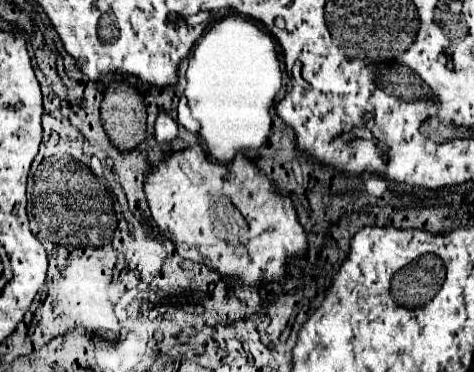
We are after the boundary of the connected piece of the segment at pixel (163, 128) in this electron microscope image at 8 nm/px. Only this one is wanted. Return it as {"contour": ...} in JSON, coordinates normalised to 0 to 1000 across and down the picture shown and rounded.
{"contour":[[[338,301],[327,328],[325,371],[338,392],[354,392],[376,366],[376,331],[367,325],[354,301]]]}

